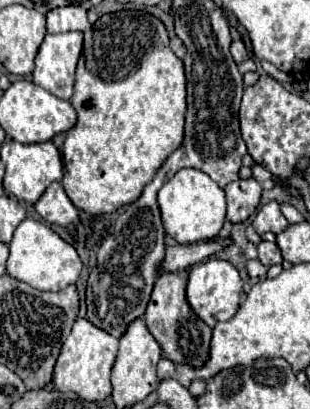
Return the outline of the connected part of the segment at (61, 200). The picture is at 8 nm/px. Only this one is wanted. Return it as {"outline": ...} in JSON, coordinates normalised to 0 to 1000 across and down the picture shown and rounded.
{"outline":[[[184,443],[152,457],[152,467],[113,496],[113,511],[152,545],[177,545],[177,550],[223,550],[255,531],[255,516],[223,491],[197,447]]]}

